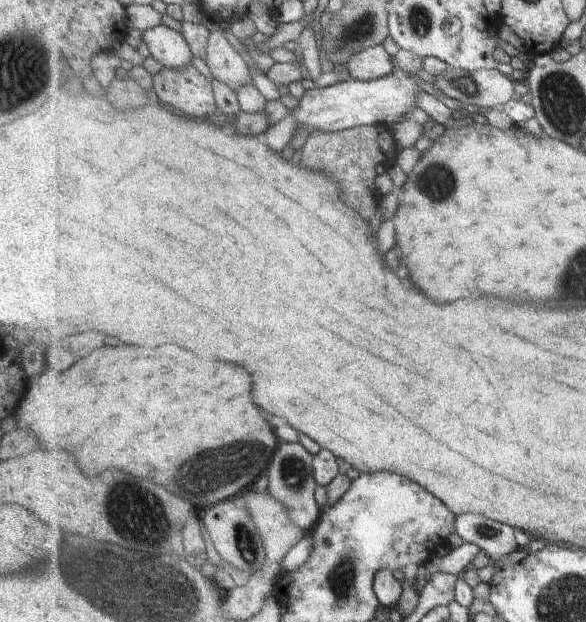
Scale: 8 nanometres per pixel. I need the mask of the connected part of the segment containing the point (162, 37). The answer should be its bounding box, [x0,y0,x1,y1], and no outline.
[141,24,194,69]

